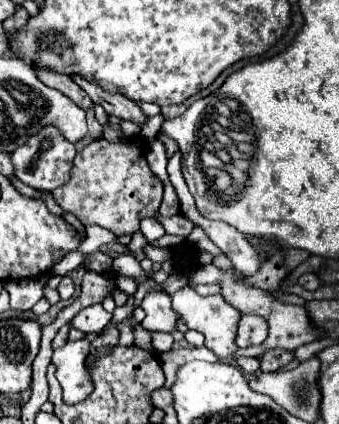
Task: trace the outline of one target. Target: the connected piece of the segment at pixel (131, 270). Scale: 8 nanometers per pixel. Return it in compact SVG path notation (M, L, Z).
M126 254L114 258L114 272L118 272L120 276L132 276L132 278L136 278L138 284L146 278L138 260L134 256L126 256Z

